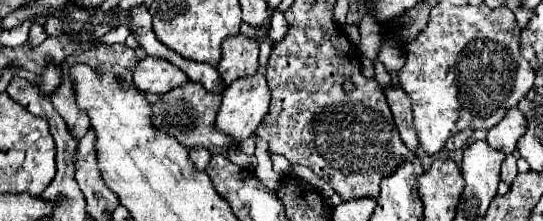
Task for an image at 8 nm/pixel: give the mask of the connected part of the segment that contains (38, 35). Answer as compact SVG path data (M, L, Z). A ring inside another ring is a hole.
M33 24L33 26L31 26L31 30L29 30L29 40L27 40L27 44L29 44L29 46L39 46L45 38L47 38L47 34L45 34L43 26Z

